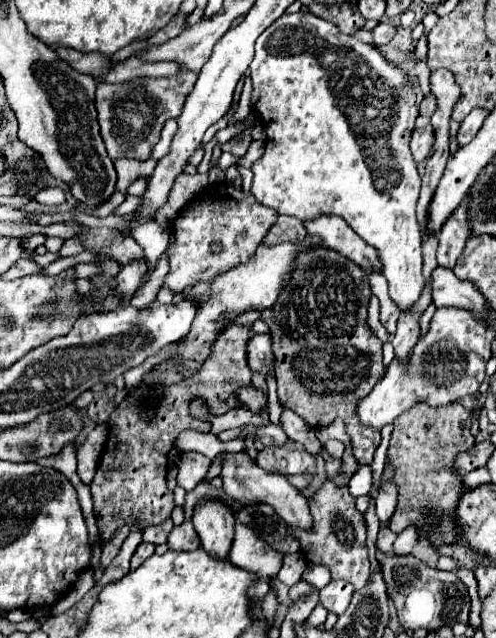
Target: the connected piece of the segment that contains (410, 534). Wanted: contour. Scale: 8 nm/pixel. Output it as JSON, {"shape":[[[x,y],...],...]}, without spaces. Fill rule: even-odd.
{"shape":[[[407,527],[405,533],[399,533],[397,539],[395,539],[395,543],[393,543],[393,553],[395,555],[409,555],[413,551],[415,543],[417,543],[417,537],[415,535],[417,535],[417,531],[413,527],[411,527],[411,531]]]}

